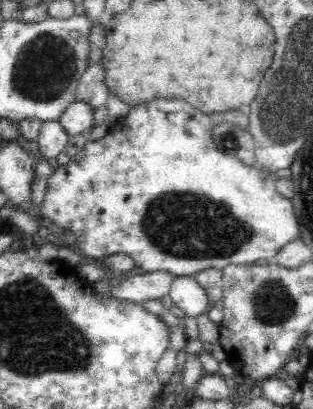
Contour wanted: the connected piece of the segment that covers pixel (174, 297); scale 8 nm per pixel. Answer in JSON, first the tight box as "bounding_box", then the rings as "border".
{"bounding_box":[169,276,208,317],"border":[[[194,276],[176,277],[171,284],[169,296],[173,306],[180,308],[186,317],[197,317],[208,311],[208,297]]]}

